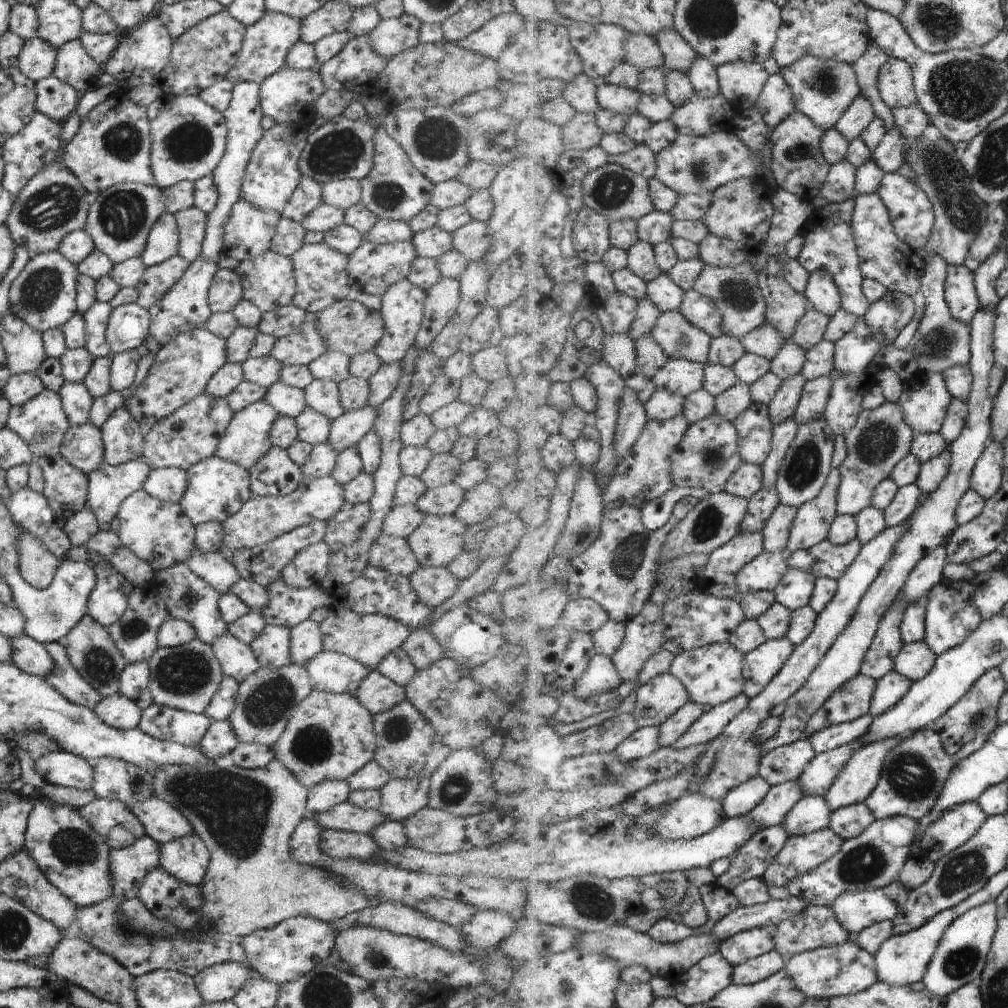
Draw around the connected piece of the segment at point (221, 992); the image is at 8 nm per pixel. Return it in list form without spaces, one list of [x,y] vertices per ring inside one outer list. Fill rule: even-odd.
[[[226,962],[197,972],[193,980],[206,1003],[228,1002],[253,975],[256,974],[238,962]]]

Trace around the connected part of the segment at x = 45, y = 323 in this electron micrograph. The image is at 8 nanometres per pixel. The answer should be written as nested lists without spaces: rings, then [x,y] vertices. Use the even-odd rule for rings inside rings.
[[[59,251],[34,256],[20,272],[9,291],[10,311],[24,320],[33,330],[42,334],[61,328],[77,313],[76,284],[79,278],[77,266]]]

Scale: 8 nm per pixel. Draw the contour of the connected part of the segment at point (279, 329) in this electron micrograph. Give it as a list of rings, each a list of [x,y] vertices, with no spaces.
[[[287,305],[261,314],[261,320],[257,327],[259,333],[272,336],[275,340],[289,336],[301,328],[307,316],[300,308]]]

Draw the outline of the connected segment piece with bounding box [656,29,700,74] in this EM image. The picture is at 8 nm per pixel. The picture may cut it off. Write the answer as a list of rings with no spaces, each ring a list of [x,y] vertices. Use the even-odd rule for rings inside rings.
[[[676,29],[662,30],[656,38],[665,54],[665,64],[668,68],[682,70],[684,73],[689,74],[692,64],[700,54]]]

